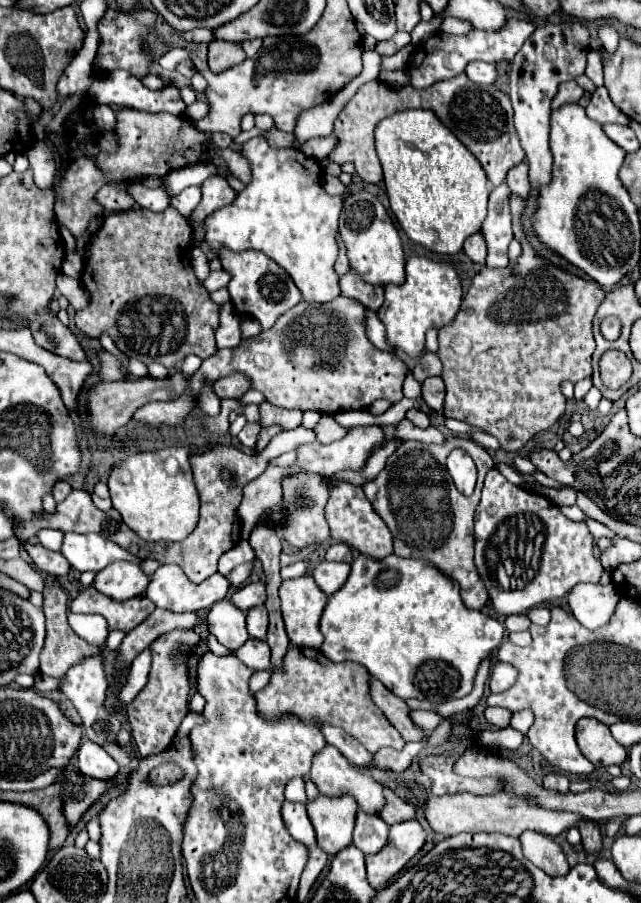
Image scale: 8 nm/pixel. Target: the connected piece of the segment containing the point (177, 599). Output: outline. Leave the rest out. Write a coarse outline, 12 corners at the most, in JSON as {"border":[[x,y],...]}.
{"border":[[179,566],[151,576],[147,598],[173,612],[203,610],[225,598],[219,572],[195,584]]}

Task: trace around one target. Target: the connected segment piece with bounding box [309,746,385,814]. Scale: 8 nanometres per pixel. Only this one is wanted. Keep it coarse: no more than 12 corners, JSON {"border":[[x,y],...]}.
{"border":[[325,746],[309,778],[323,796],[355,798],[359,810],[385,806],[383,786]]}

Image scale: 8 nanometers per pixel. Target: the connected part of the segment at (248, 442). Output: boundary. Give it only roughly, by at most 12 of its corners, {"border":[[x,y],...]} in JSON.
{"border":[[248,422],[237,435],[242,446],[253,450],[261,426]]}

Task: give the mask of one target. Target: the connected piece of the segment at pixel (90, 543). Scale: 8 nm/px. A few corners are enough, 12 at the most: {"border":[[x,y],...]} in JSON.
{"border":[[65,532],[61,554],[79,572],[139,558],[99,534]]}

